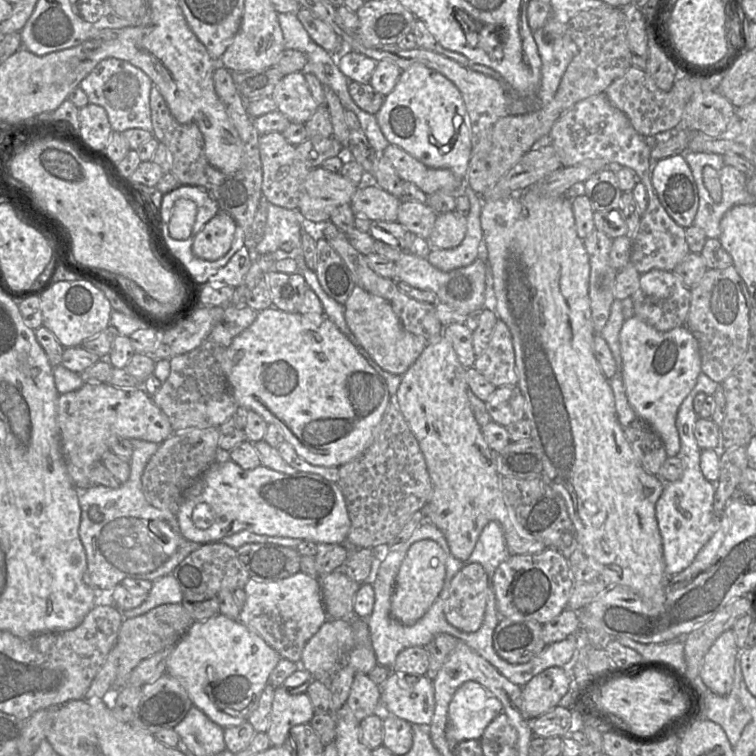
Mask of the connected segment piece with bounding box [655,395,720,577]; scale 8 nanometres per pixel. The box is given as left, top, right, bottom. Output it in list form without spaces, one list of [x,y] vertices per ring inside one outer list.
[[[687,396],[676,417],[676,428],[680,440],[680,449],[676,458],[682,462],[683,473],[677,481],[665,485],[655,507],[667,577],[689,567],[720,525],[719,517],[715,515],[714,509],[716,485],[704,477],[700,468],[702,450],[694,436],[694,426],[699,419],[693,408],[695,396]]]

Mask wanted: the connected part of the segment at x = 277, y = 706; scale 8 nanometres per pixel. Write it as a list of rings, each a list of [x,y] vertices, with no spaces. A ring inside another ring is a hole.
[[[283,686],[274,687],[270,724],[266,731],[271,744],[286,745],[290,729],[299,724],[309,724],[314,713],[306,693],[291,694]]]

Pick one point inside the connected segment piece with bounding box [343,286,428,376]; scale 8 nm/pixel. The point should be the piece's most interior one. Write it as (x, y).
(372, 320)

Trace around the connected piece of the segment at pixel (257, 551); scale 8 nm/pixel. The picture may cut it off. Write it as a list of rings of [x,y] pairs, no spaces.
[[[248,543],[236,550],[250,578],[257,581],[277,581],[301,571],[301,555],[295,548],[272,543]]]

